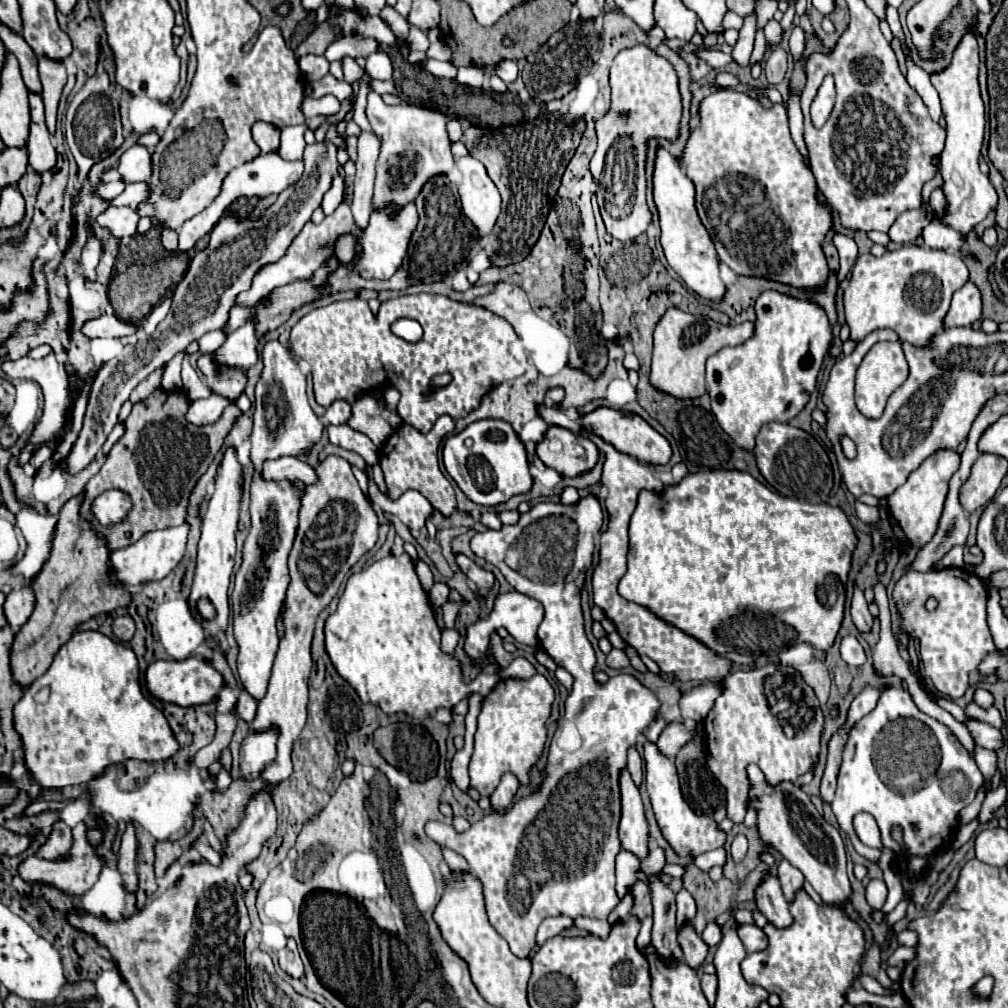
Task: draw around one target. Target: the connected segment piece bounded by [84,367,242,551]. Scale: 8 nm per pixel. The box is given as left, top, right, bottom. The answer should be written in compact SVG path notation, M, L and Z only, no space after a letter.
M164 367L156 369L132 391L130 401L136 405L126 419L126 433L110 449L108 461L84 489L90 497L102 491L120 489L128 493L132 501L128 517L122 523L116 523L112 527L112 533L106 535L112 551L138 541L144 533L184 523L192 489L224 445L224 439L234 421L242 415L236 405L228 405L216 423L192 425L186 421L186 411L190 407L188 395L184 391L164 391L160 387L162 375Z

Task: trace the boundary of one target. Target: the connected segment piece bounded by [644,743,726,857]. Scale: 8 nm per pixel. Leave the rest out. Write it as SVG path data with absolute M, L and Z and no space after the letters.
M650 743L644 745L644 761L646 761L646 787L652 801L652 809L660 825L660 831L668 841L668 845L672 847L672 851L680 857L698 857L706 851L722 847L726 843L726 833L720 831L718 823L712 817L698 817L684 801L676 765L672 761L666 761L666 757L658 753L658 747Z

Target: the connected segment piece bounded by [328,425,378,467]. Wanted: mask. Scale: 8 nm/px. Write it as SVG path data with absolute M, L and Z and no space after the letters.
M330 425L328 435L330 435L330 443L344 447L348 451L356 451L370 467L378 463L378 447L364 433L358 433L346 425L338 425L338 427Z

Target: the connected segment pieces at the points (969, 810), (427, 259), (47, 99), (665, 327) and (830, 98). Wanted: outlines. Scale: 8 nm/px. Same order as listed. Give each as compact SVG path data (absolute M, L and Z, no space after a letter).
M984 787L978 791L978 795L976 795L976 799L966 807L966 809L962 809L960 811L960 823L962 825L966 825L966 823L970 823L978 813L980 813L980 807L982 807L982 801L984 801Z
M436 177L434 181L426 183L426 189L422 189L422 193L416 197L416 207L420 213L420 223L416 227L416 231L410 237L410 245L408 245L408 253L406 259L402 263L402 267L386 281L380 279L364 279L358 271L347 269L347 250L351 250L355 243L355 239L350 234L339 237L334 246L335 256L340 260L338 273L334 273L334 281L330 281L330 289L332 291L358 291L358 289L406 289L408 285L416 285L416 283L434 283L434 281L442 281L448 275L452 275L468 257L468 251L474 243L474 239L478 237L478 229L476 227L462 227L462 213L456 205L456 193L448 187L448 177Z
M38 57L38 71L42 81L42 99L46 105L46 125L50 135L56 131L56 111L60 103L62 89L66 85L66 69L64 65L58 65L56 61L46 61L46 57Z
M668 309L654 331L654 357L650 371L650 385L676 399L698 399L706 393L706 359L716 355L722 347L740 345L754 335L754 323L718 325L702 315L690 315L680 309Z
M826 77L812 101L812 107L810 107L810 115L812 115L812 123L814 127L822 127L830 113L832 113L832 107L834 107L834 101L836 101L836 89L834 89L834 77Z

